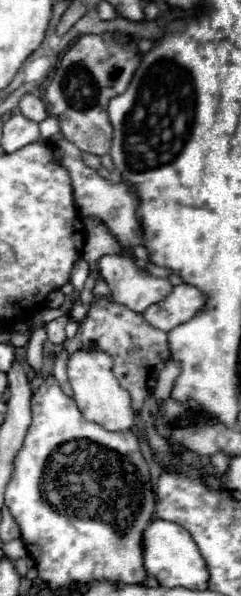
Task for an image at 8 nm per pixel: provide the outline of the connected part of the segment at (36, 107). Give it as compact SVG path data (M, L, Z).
M24 94L18 104L18 110L20 110L20 114L24 114L26 118L30 118L34 122L42 122L48 116L46 104L36 94Z

